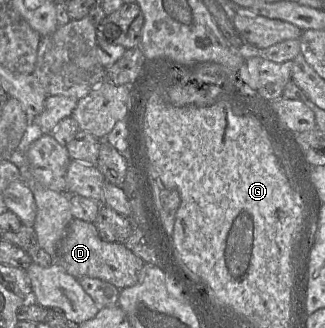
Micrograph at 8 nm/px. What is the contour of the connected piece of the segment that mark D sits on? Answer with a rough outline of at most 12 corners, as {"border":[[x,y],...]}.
{"border":[[73,219],[55,264],[76,279],[134,286],[144,261]]}

